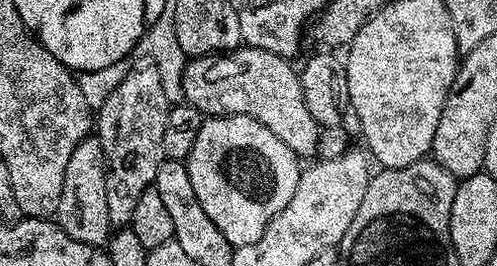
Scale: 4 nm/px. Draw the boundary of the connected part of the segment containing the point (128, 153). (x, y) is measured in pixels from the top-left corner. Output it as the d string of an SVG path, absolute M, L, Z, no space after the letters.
M137 66L118 83L118 88L98 110L94 132L100 137L104 151L106 210L110 210L110 222L114 226L131 225L138 198L142 198L147 188L155 185L158 166L165 160L162 134L166 131L169 107L156 67Z

